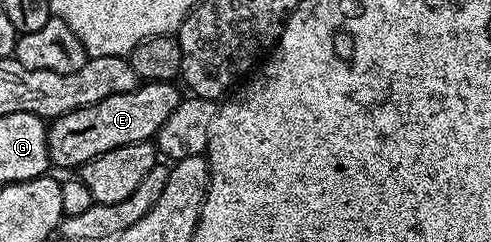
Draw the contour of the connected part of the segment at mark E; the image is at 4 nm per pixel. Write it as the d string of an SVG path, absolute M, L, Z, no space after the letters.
M143 82L133 92L109 96L92 106L65 112L47 127L47 147L51 166L74 171L101 152L125 148L125 144L150 142L158 134L161 124L173 116L173 108L181 101L180 87L175 82Z

